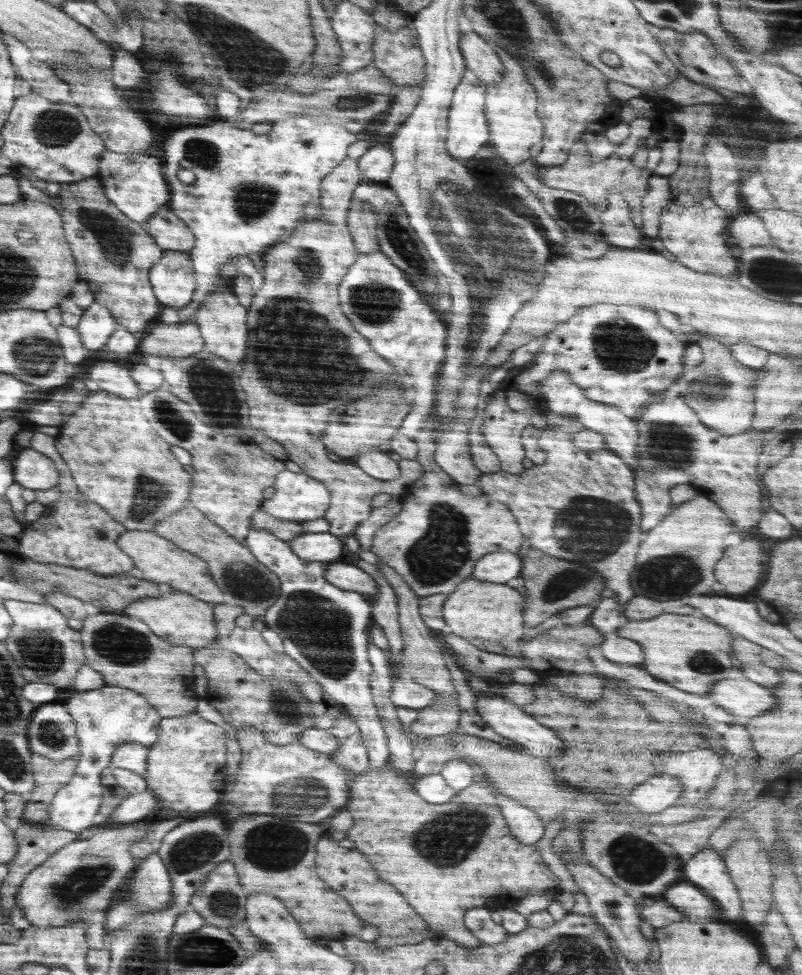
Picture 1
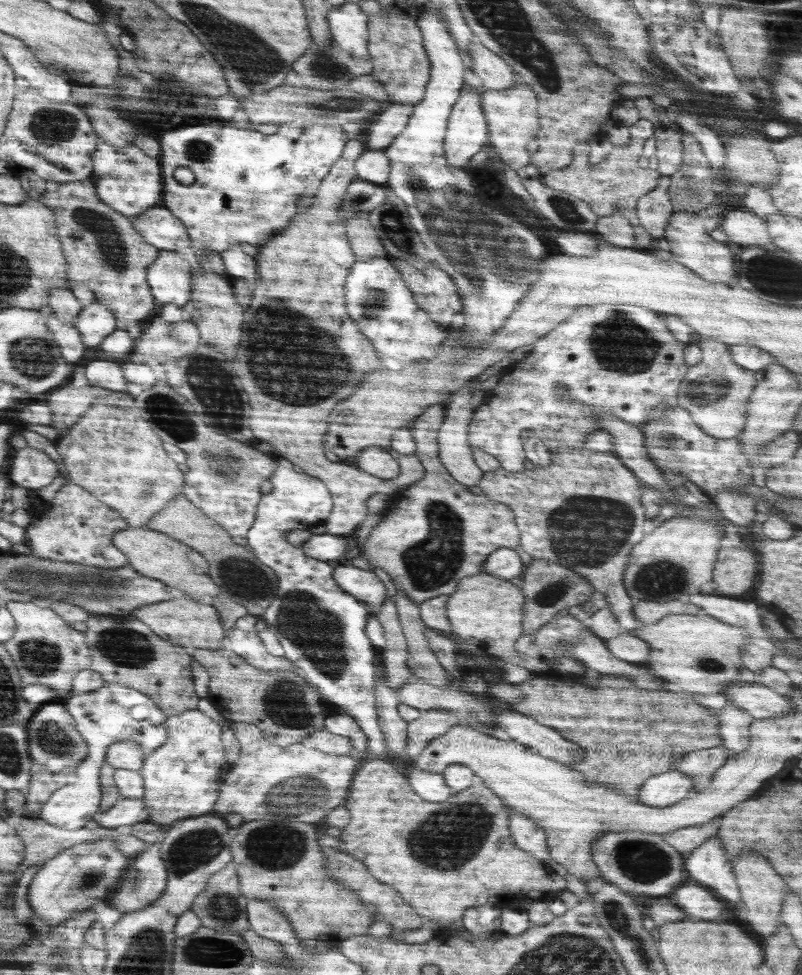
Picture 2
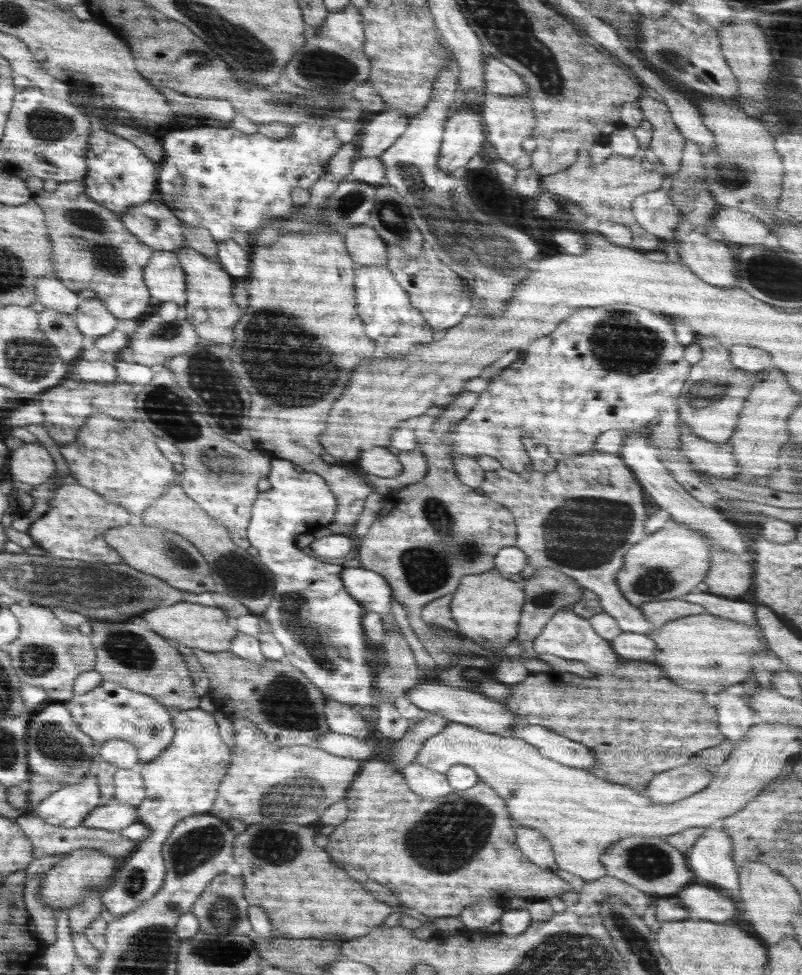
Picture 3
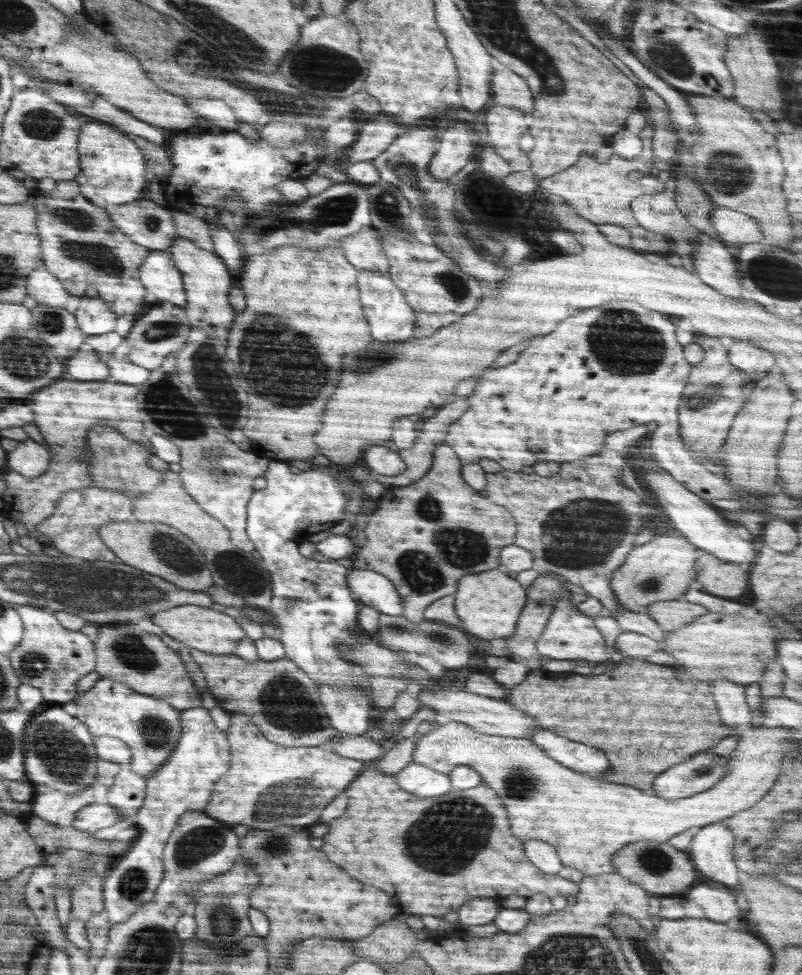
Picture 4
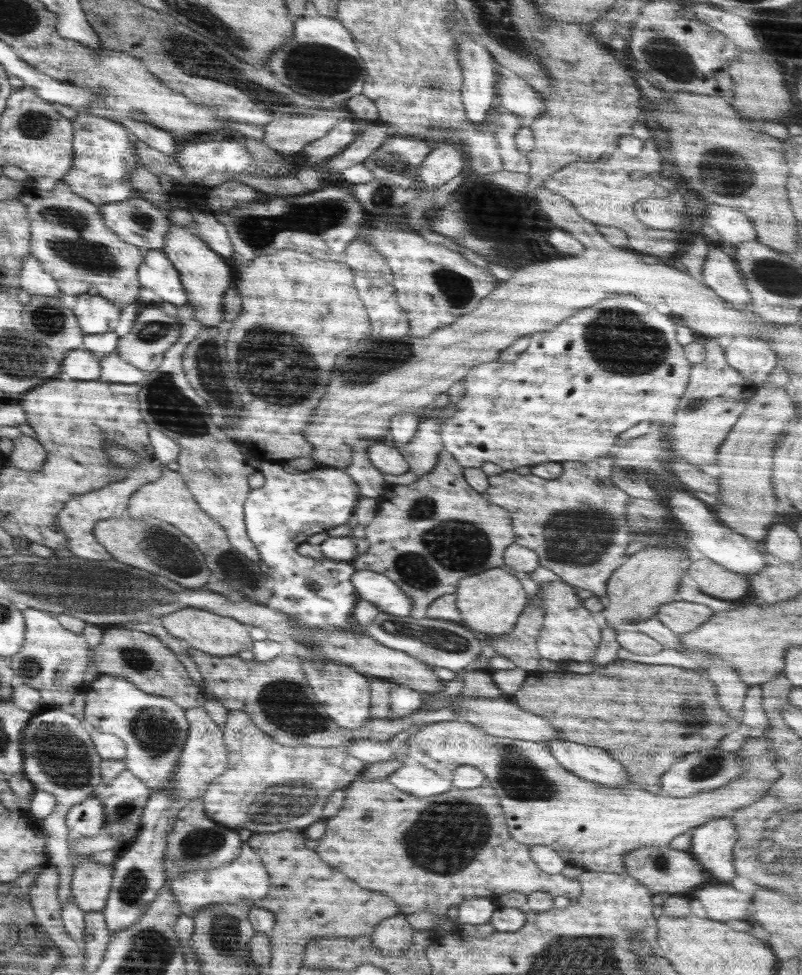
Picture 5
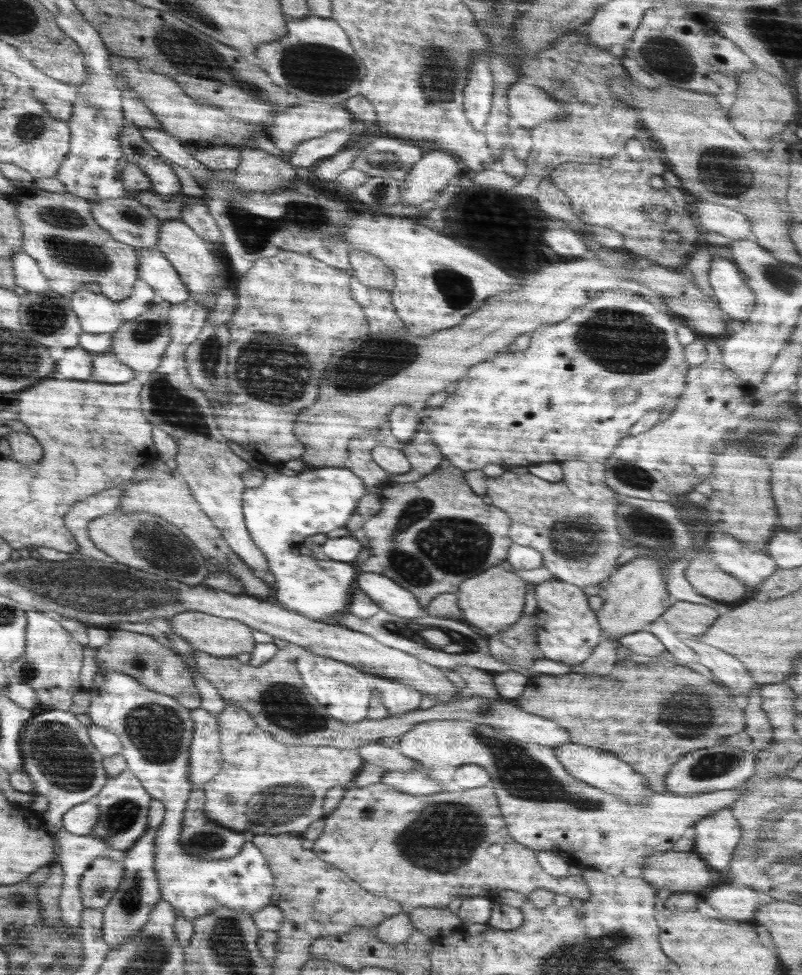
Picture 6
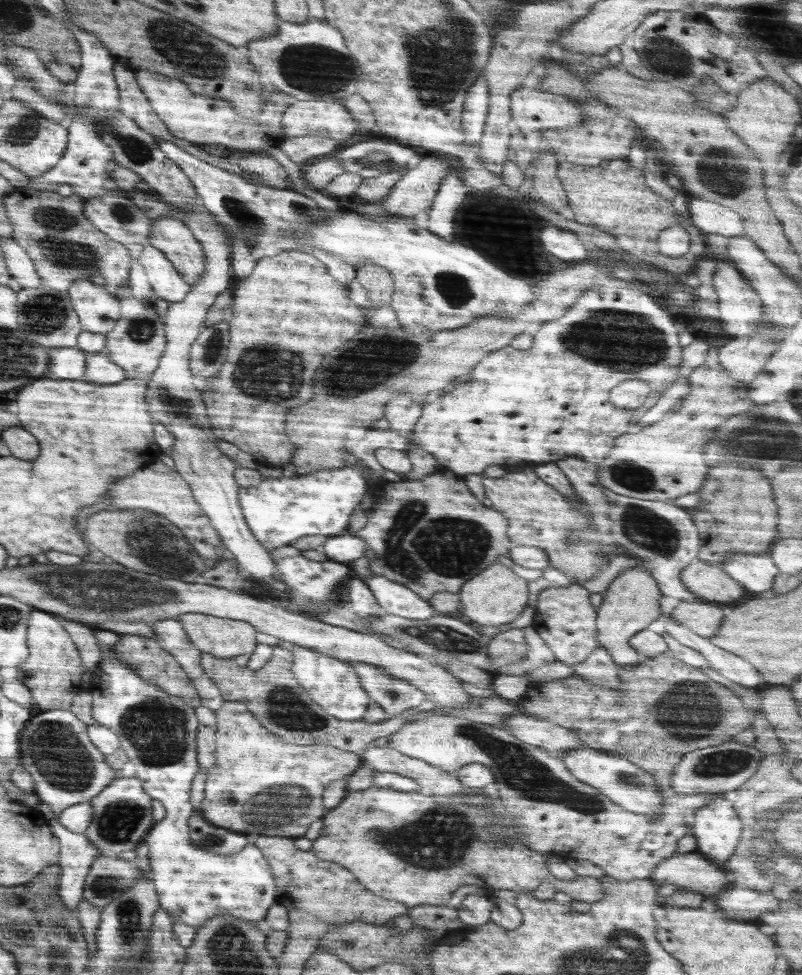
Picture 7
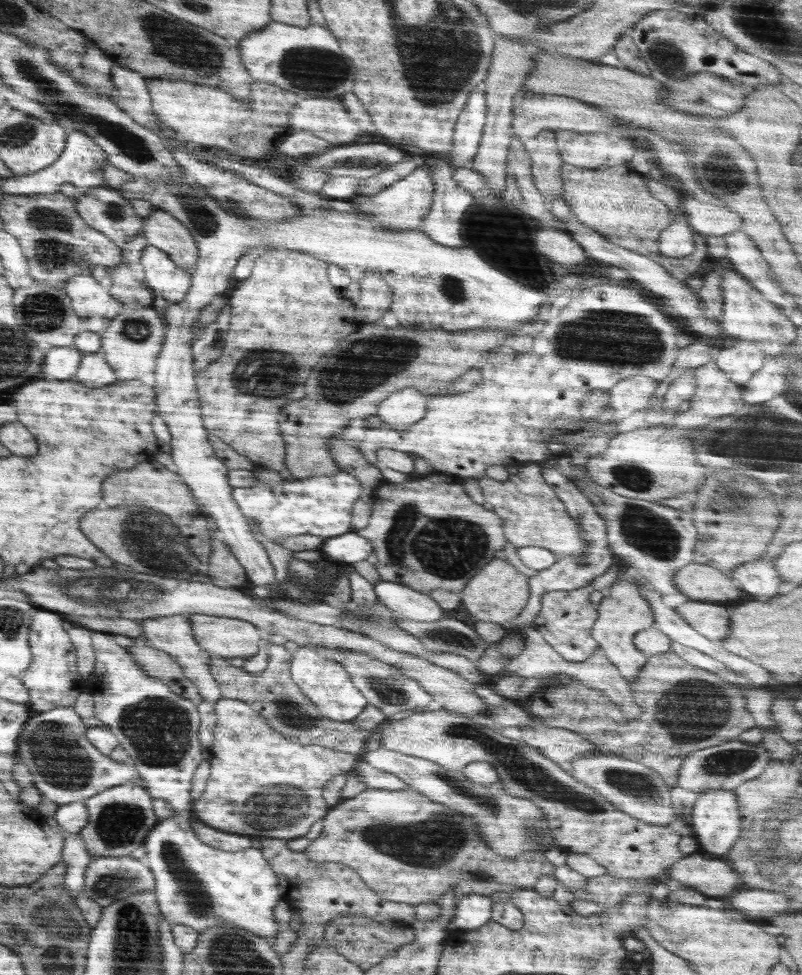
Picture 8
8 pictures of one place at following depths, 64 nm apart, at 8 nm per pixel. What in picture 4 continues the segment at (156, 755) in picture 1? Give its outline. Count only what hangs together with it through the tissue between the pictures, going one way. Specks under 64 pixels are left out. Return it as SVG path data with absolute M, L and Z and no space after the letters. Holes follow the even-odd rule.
M196 707L180 711L180 721L182 734L178 746L158 772L145 776L146 798L136 814L140 835L131 842L127 853L115 859L108 869L104 910L111 925L130 919L138 908L154 899L158 886L163 882L163 851L169 835L180 816L204 810L214 782L229 768L227 735L214 724L208 709Z

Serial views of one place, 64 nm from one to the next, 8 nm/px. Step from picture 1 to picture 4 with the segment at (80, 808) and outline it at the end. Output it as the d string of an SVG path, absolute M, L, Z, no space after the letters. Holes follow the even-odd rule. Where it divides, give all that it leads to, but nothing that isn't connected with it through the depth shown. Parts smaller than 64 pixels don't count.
M100 677L94 685L94 696L80 696L76 702L74 717L88 727L92 736L116 737L130 746L132 762L127 769L142 777L158 772L178 746L182 734L180 711L162 698L138 692L112 677ZM88 786L78 794L65 794L42 787L31 802L30 814L60 828L68 828L78 809L94 803L94 788Z

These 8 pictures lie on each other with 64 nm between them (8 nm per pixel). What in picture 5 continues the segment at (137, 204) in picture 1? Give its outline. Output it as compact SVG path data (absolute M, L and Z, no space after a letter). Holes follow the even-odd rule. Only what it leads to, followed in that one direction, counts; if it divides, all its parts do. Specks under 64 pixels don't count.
M82 107L72 120L76 130L73 140L74 159L70 161L62 181L70 186L74 194L93 201L99 207L107 202L121 201L136 195L128 179L140 162L128 129L116 119L106 119L92 113L90 107Z

